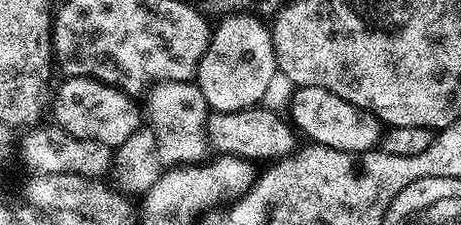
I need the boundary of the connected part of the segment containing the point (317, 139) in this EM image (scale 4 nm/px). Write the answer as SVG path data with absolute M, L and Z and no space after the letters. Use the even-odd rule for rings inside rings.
M298 87L293 92L288 117L307 142L349 153L369 153L379 148L384 126L374 113L340 99L340 95L332 95L332 91L324 91L324 87Z

